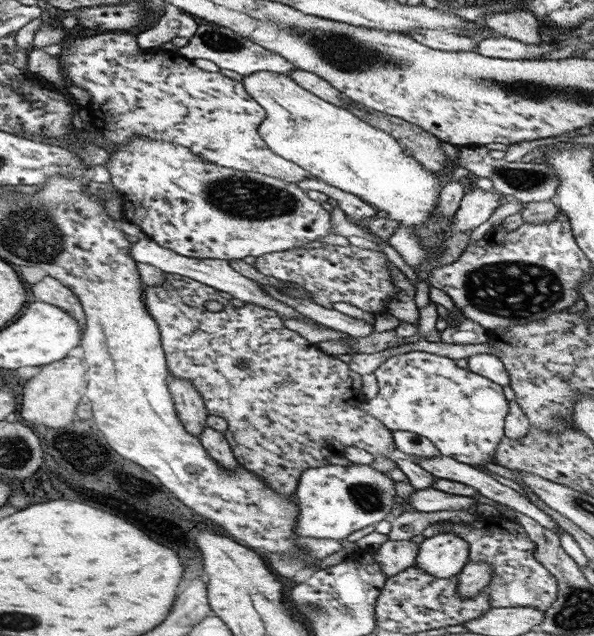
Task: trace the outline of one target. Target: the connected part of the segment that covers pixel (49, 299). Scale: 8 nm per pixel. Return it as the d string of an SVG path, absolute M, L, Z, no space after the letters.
M47 275L30 286L35 301L53 304L53 306L61 308L63 312L73 318L73 321L77 322L81 328L81 333L85 330L84 312L77 295L73 291Z

